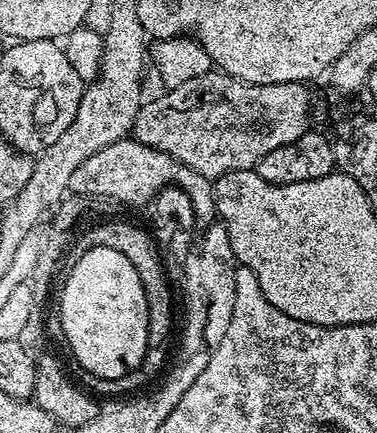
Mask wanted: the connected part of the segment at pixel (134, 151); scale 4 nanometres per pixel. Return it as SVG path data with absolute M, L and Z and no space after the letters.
M132 138L111 142L111 146L103 146L99 154L91 154L91 158L87 158L87 162L81 163L76 168L75 174L71 174L69 192L85 196L105 196L118 205L147 204L149 206L169 185L182 188L189 196L198 225L208 226L214 223L217 216L217 204L213 201L214 181L191 170L186 164L180 164L175 158Z

